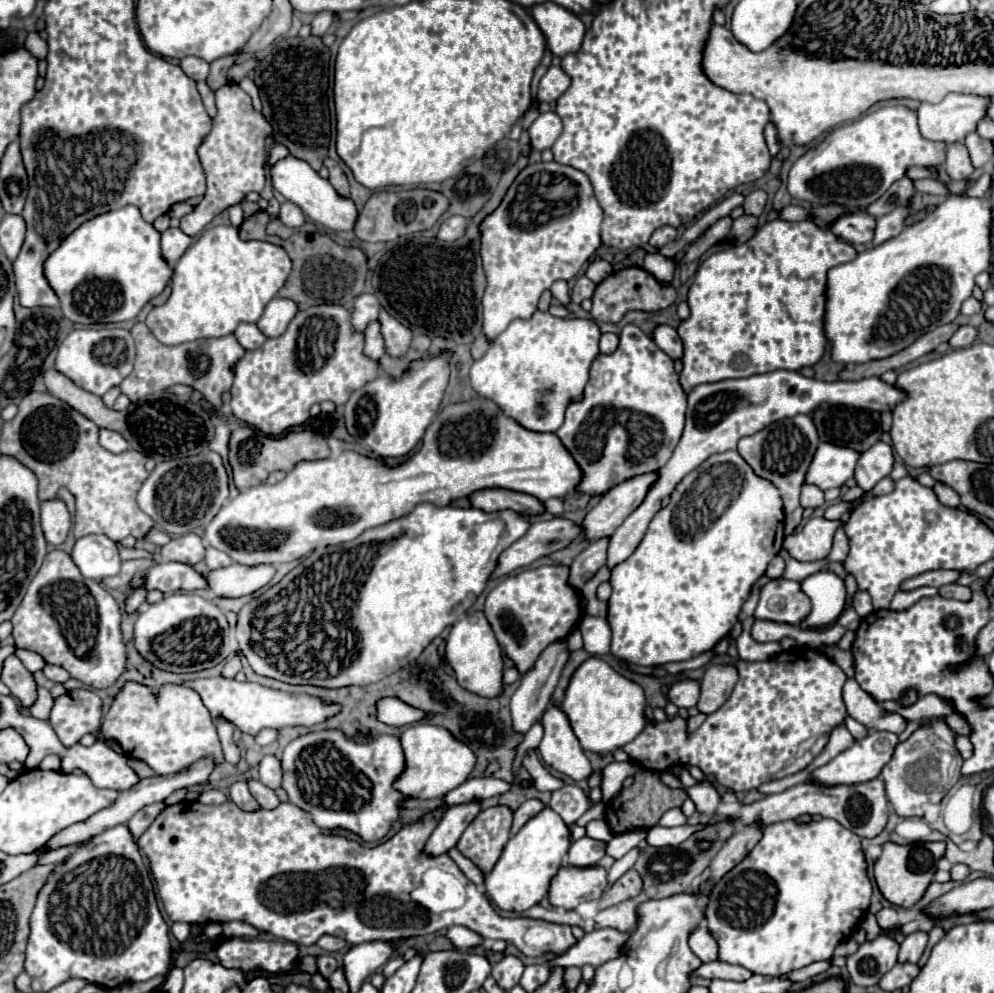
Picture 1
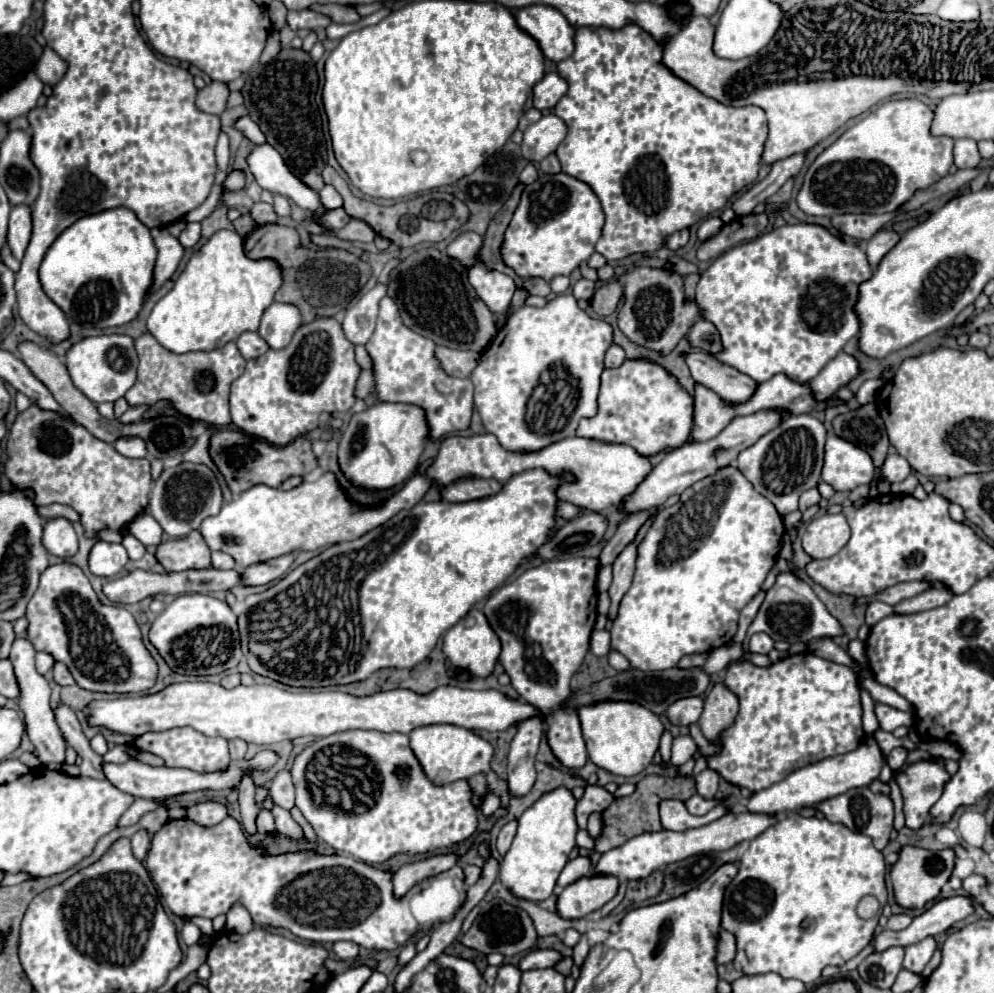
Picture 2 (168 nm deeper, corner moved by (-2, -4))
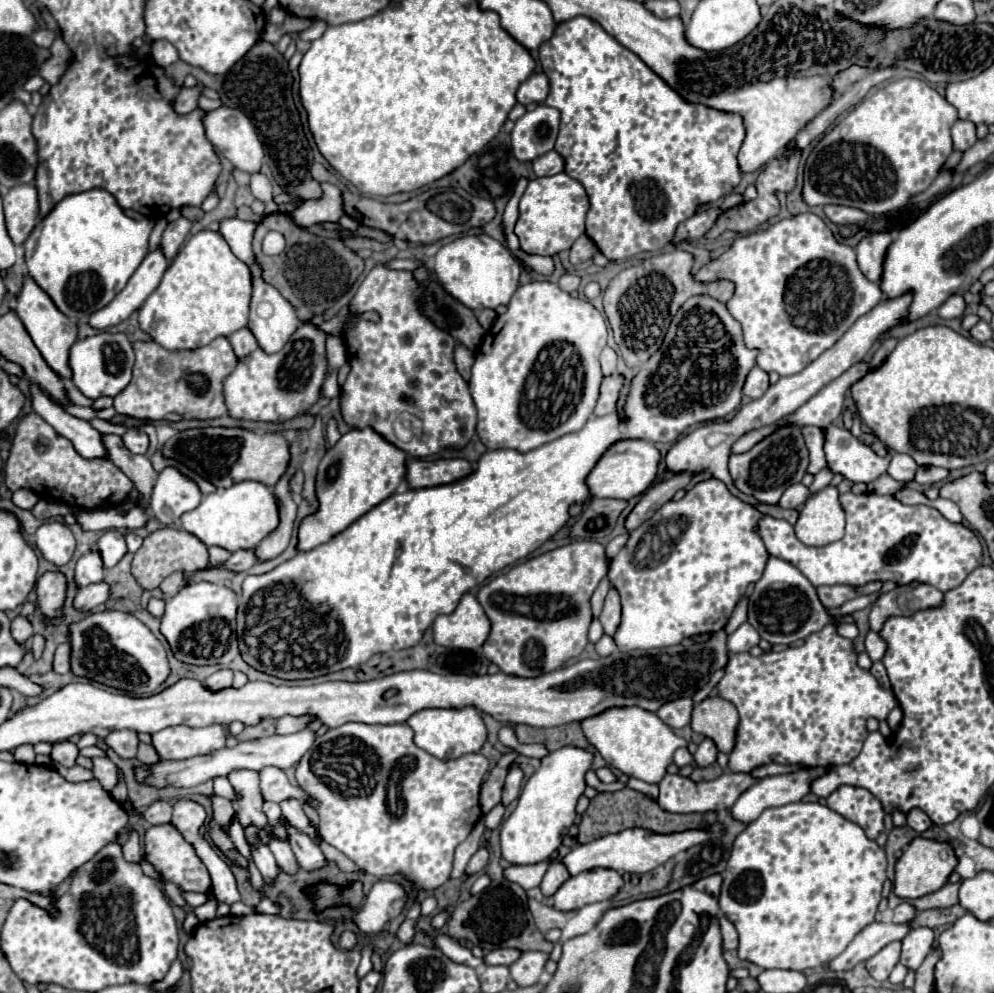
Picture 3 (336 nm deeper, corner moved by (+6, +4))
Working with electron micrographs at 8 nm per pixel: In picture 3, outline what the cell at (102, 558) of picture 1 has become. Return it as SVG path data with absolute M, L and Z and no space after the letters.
M119 530L103 532L103 536L97 540L95 550L99 552L99 556L103 560L103 566L105 568L113 568L125 556L125 552L127 552L123 532L119 532Z

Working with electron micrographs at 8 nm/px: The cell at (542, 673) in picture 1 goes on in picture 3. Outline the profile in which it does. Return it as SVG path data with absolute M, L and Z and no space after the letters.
M511 764L509 766L509 774L505 780L505 788L503 788L503 804L511 804L519 792L521 792L521 780L523 780L523 770L519 768L519 764Z

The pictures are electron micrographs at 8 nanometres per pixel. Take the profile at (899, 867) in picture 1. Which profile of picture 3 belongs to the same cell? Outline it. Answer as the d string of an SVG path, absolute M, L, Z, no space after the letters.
M913 838L913 842L903 850L901 858L895 864L895 882L893 882L893 892L901 898L901 900L915 900L921 898L925 894L931 894L935 890L939 890L949 874L955 870L957 866L957 856L951 848L951 844L947 842L937 842L937 840L929 840L929 838Z

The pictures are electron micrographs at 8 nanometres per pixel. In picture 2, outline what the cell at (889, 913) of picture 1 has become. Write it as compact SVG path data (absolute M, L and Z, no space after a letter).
M899 914L899 916L891 916L889 918L889 922L887 922L887 928L889 930L903 930L903 928L907 928L909 924L911 924L911 916L907 916L907 914Z

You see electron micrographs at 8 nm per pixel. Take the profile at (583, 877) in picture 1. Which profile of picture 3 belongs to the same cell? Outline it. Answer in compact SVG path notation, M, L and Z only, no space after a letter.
M587 870L577 876L571 876L567 882L561 884L561 888L553 894L553 906L563 912L577 910L591 902L609 900L621 886L623 878L615 870Z

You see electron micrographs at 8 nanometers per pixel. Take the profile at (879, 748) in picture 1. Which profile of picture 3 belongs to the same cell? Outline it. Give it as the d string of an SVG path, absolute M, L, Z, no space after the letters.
M815 766L815 768L801 768L797 772L763 778L739 796L739 800L731 808L731 814L735 820L749 824L767 808L799 802L805 794L809 794L811 782L825 776L829 770L831 768Z

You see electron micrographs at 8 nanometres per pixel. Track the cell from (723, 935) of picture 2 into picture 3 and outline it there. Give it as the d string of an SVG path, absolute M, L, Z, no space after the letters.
M721 918L721 936L723 936L723 948L733 950L737 948L737 930L727 918Z

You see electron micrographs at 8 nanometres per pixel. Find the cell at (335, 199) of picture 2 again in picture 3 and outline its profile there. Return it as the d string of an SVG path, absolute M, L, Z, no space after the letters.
M323 182L323 196L305 200L299 208L295 208L289 216L299 226L313 226L319 222L337 222L343 214L343 200L337 186Z

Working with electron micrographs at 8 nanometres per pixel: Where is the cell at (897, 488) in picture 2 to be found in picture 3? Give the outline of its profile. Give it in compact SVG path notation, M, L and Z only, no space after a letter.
M921 466L917 472L915 472L915 482L923 484L923 486L929 486L929 484L935 484L935 482L941 482L947 478L947 470L945 468L931 468L931 466Z

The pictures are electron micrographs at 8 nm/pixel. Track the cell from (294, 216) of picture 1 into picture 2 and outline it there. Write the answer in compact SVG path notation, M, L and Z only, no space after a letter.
M273 194L273 208L275 208L277 216L289 216L291 214L289 200L285 196L281 196L281 194Z

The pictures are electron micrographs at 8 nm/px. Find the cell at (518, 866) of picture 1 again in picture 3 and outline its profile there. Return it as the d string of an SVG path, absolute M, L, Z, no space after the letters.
M565 746L541 760L541 768L527 780L515 810L501 826L501 854L509 864L531 866L547 860L563 842L575 820L575 804L585 790L585 772L593 756L581 748Z

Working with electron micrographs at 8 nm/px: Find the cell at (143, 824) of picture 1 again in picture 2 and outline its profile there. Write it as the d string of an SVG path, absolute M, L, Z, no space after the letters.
M139 830L131 836L131 848L133 848L133 854L137 860L143 860L147 856L149 844L151 844L151 838L149 838L147 830Z

